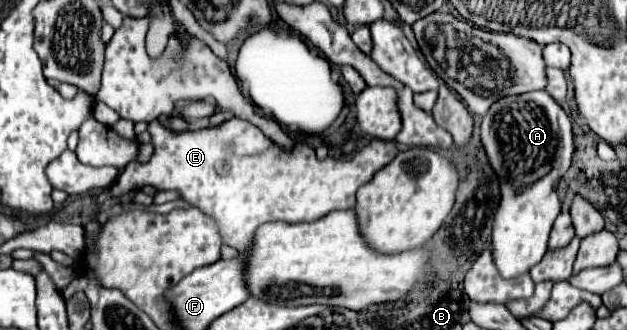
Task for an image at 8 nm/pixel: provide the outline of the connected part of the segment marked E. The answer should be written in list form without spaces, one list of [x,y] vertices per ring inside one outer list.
[[[158,119],[150,123],[148,127],[152,135],[154,155],[148,163],[128,163],[122,173],[118,175],[116,183],[102,191],[97,197],[97,204],[93,217],[97,217],[101,211],[101,205],[110,197],[120,197],[128,193],[140,191],[144,185],[154,185],[158,191],[178,189],[182,193],[182,199],[210,215],[220,233],[224,243],[234,247],[236,251],[242,251],[248,243],[254,231],[266,223],[266,221],[286,221],[286,223],[302,223],[302,221],[314,221],[318,217],[328,215],[334,209],[352,209],[356,203],[356,191],[364,183],[368,183],[376,171],[380,171],[384,165],[388,165],[396,157],[394,143],[384,141],[370,141],[364,149],[360,149],[350,161],[340,159],[324,159],[318,161],[314,155],[314,147],[298,143],[294,151],[282,151],[274,141],[270,141],[256,125],[242,121],[242,119],[228,119],[216,127],[200,129],[200,131],[182,131],[174,133],[166,129]]]

